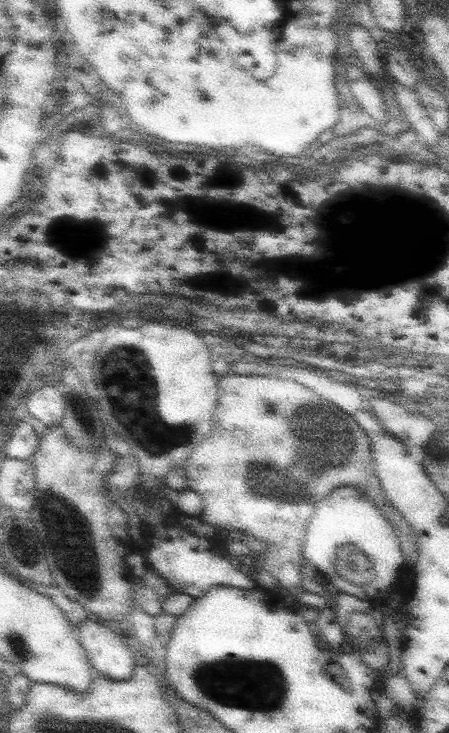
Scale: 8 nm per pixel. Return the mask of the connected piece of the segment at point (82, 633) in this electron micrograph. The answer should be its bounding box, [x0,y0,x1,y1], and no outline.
[77,618,137,680]

